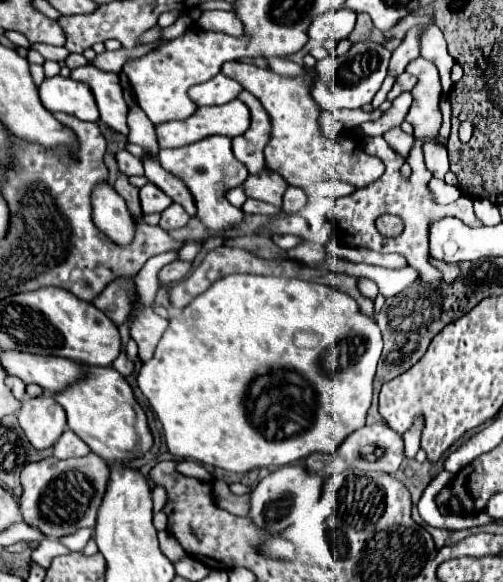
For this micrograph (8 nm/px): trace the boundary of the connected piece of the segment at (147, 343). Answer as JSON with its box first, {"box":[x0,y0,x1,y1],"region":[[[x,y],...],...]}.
{"box":[130,307,168,361],"region":[[[152,307],[142,309],[134,317],[134,321],[130,325],[130,335],[138,343],[138,357],[142,361],[148,361],[152,357],[152,353],[154,353],[158,341],[162,339],[166,327],[168,327],[168,321],[162,319],[162,317],[158,317],[152,311]]]}

